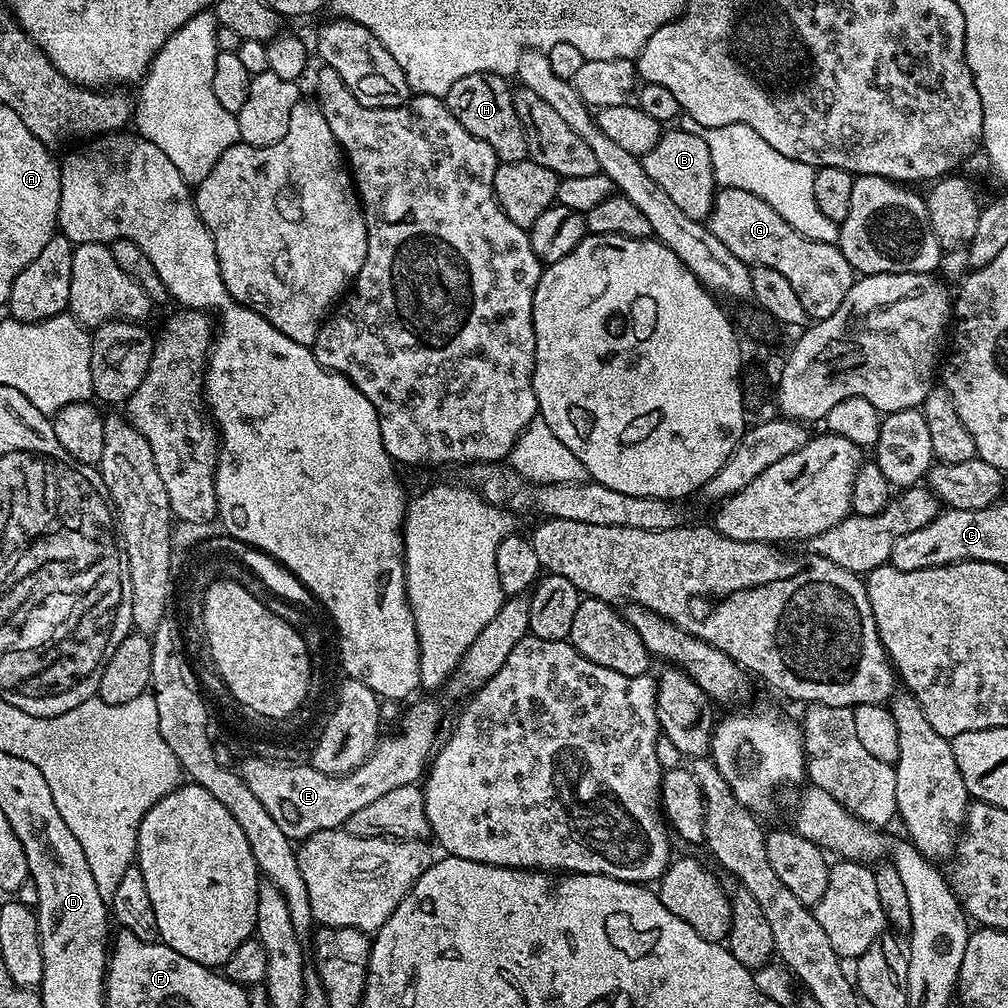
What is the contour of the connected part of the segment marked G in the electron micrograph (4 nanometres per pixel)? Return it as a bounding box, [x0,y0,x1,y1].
[706,188,854,321]

